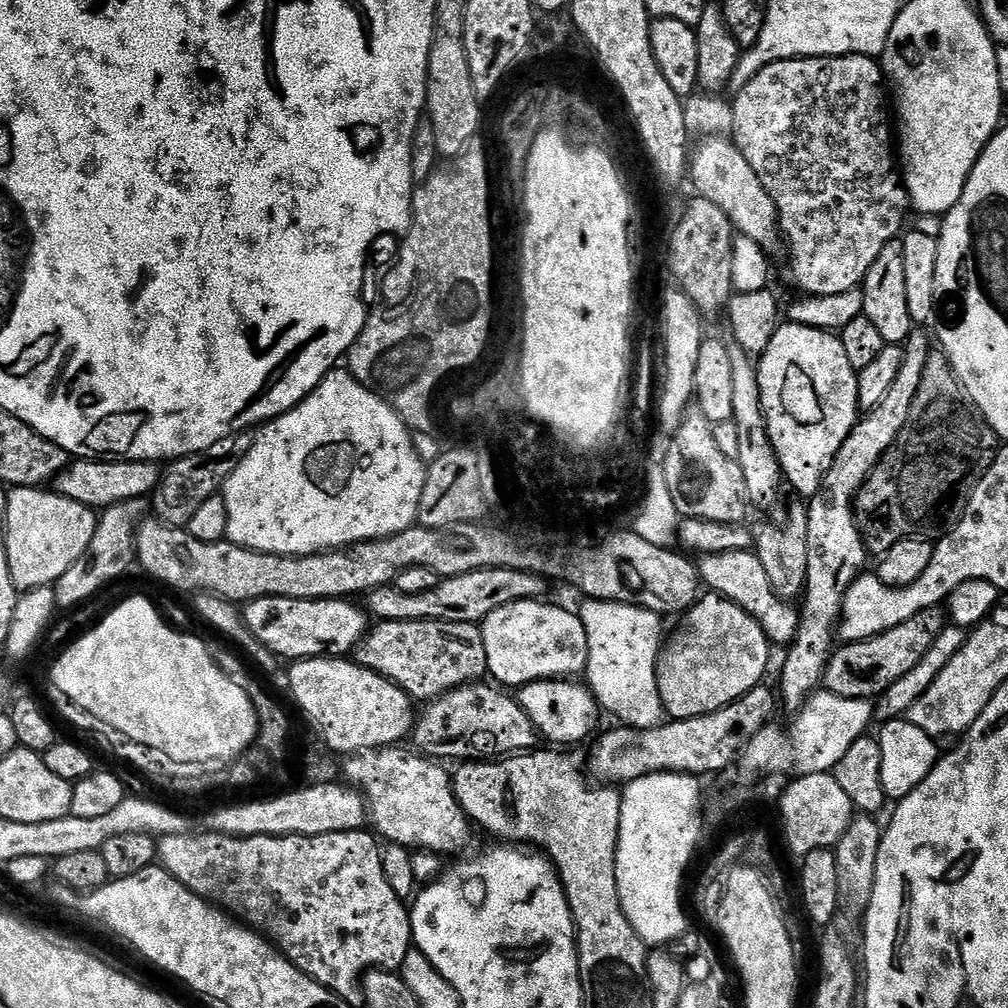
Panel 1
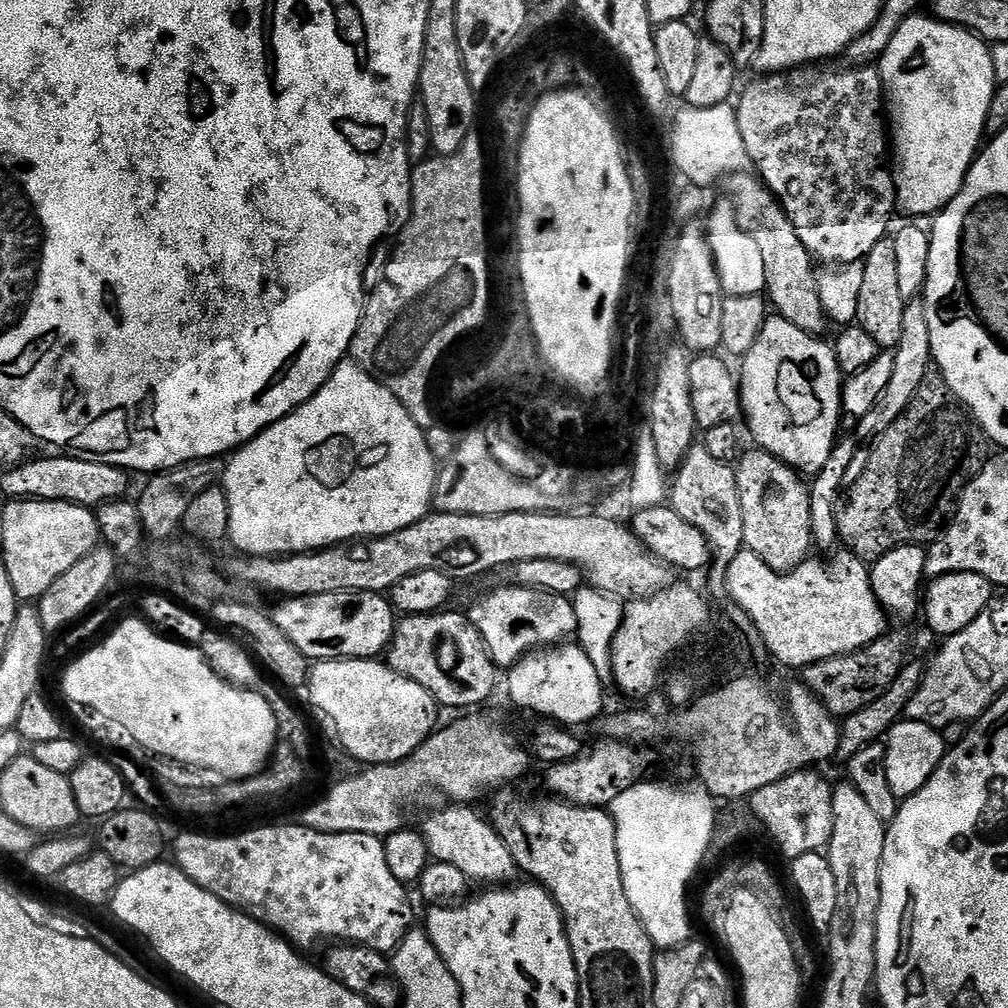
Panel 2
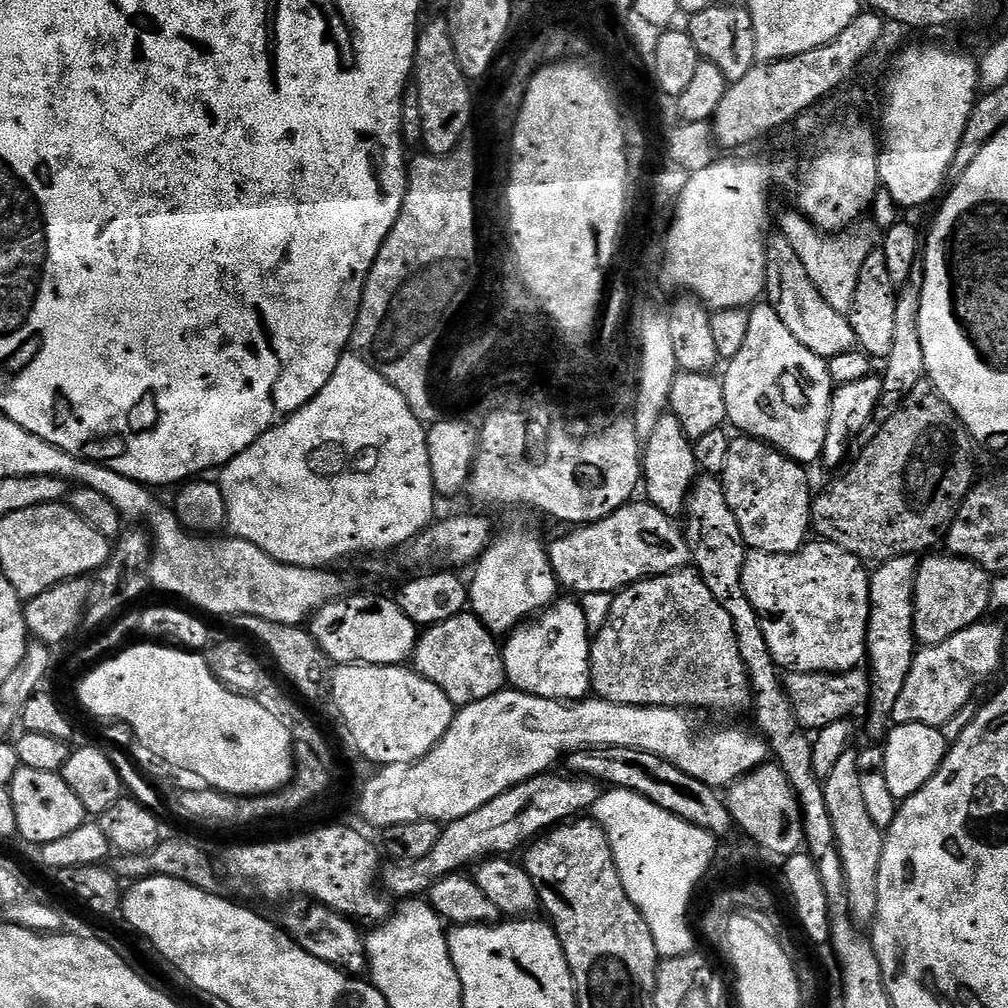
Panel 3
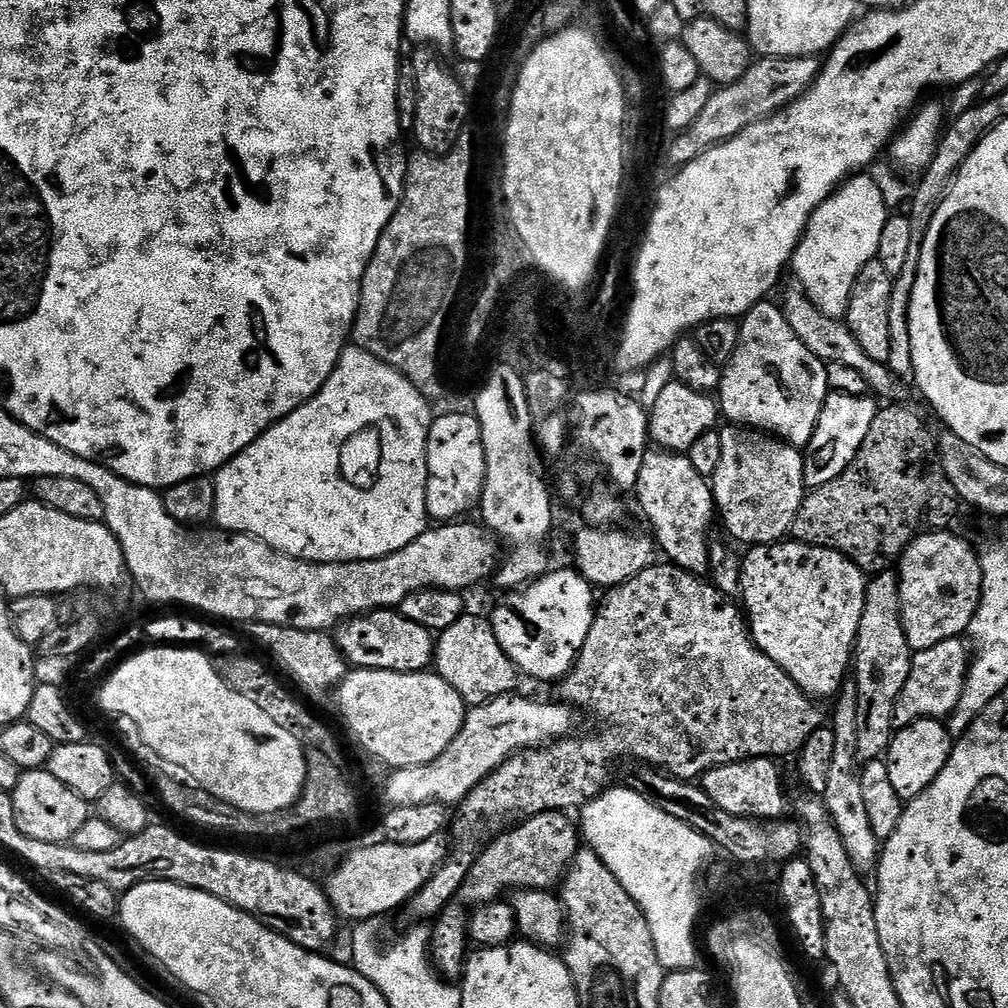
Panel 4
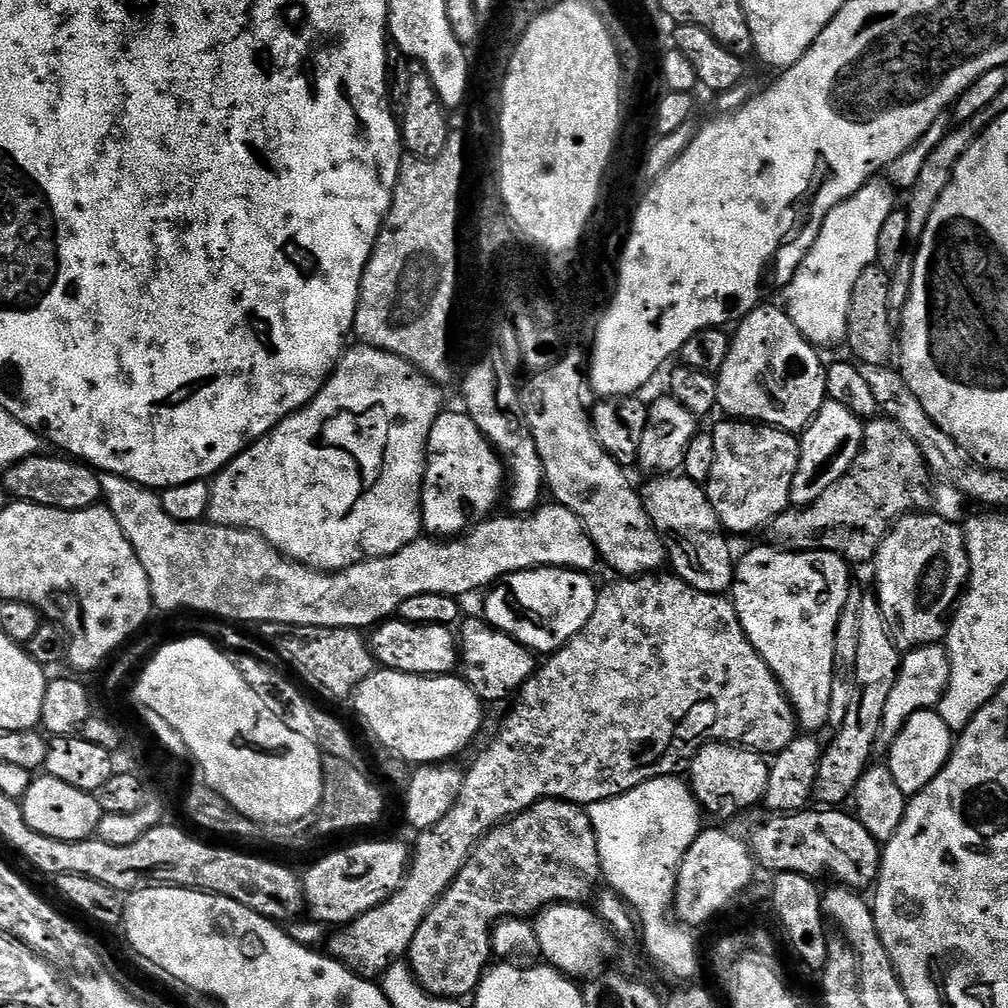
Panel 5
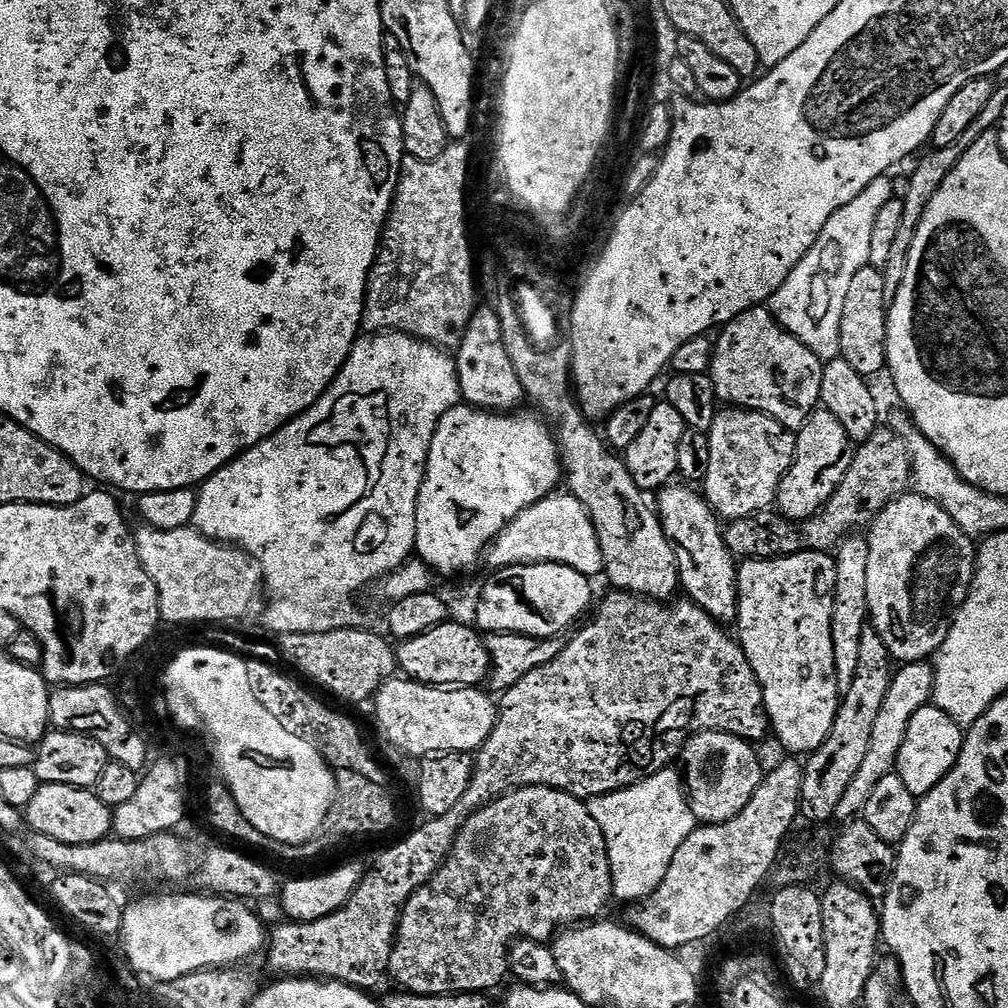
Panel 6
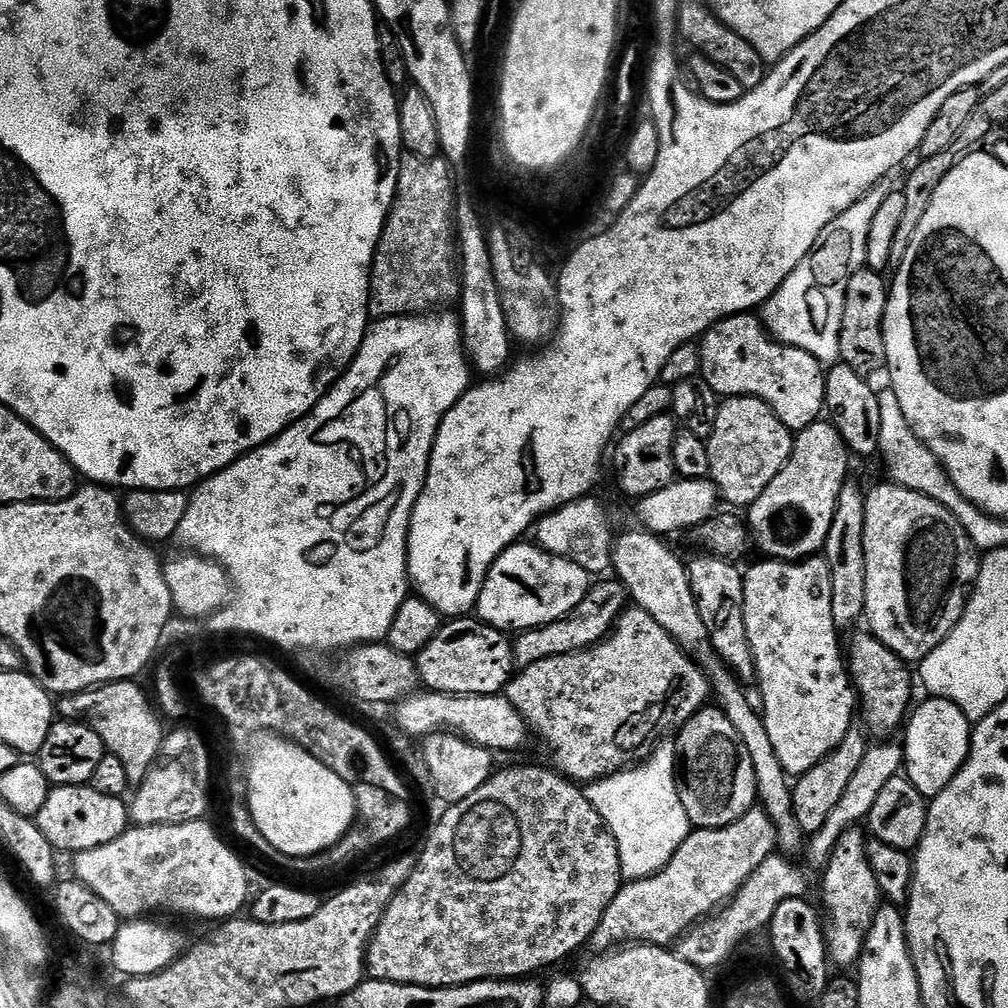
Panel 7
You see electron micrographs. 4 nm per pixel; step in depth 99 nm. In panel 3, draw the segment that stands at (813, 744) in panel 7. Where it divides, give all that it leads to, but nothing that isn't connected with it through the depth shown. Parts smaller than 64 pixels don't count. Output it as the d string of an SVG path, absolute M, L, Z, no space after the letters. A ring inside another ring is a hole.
M829 540L805 543L788 556L749 551L742 582L746 598L754 606L766 634L766 646L781 669L789 672L851 672L865 663L868 655L868 615L870 614L869 569L865 561L834 546Z

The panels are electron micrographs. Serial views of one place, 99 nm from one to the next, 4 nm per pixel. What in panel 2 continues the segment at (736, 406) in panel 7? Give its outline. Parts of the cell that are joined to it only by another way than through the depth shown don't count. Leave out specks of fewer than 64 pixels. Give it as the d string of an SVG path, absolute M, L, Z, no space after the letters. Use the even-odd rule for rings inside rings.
M755 446L749 447L739 457L735 470L738 494L742 498L745 549L758 554L770 570L781 574L793 572L809 559L811 552L808 551L814 548L810 522L812 493L805 477L795 468L782 463L774 454Z

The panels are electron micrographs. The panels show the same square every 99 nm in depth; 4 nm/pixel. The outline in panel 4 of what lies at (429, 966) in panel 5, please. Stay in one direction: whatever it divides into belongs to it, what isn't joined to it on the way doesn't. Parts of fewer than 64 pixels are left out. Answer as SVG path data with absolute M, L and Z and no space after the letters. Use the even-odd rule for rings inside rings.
M540 812L509 827L484 853L472 861L466 882L460 888L459 902L453 902L436 917L430 928L430 955L436 971L449 982L463 977L466 957L470 952L467 906L495 904L503 892L525 888L552 890L563 881L572 860L582 847L582 833L571 815L562 812Z

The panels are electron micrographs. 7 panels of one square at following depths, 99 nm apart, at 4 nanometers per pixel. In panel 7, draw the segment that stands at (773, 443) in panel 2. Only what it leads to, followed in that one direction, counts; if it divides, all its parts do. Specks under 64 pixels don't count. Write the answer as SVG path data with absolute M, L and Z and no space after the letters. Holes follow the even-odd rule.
M740 312L737 316L726 316L722 320L716 321L707 332L704 333L699 341L700 345L700 375L704 377L706 383L710 386L710 390L714 390L716 395L721 398L730 396L753 396L762 402L766 402L770 406L770 410L774 410L774 414L787 428L799 430L808 428L810 425L817 423L821 419L822 413L825 411L824 406L824 378L826 375L825 369L819 364L813 356L806 354L806 350L798 350L789 344L781 344L779 340L772 339L768 334L768 329L764 327L761 317L756 314Z

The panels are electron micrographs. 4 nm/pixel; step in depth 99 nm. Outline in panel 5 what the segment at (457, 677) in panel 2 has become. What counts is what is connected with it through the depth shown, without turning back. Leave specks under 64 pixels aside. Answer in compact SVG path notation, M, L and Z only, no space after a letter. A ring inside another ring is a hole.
M479 619L478 621L466 620L458 628L462 679L480 695L485 705L491 706L499 700L511 701L524 687L524 683L535 673L538 667L537 657L505 632L499 632L491 626L480 628Z

